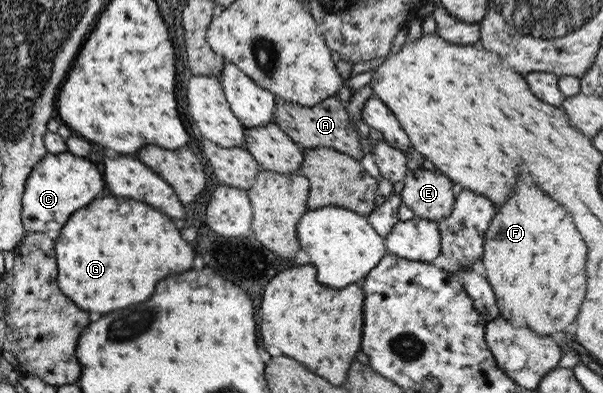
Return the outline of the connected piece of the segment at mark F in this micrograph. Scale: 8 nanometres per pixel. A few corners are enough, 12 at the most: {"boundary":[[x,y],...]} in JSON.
{"boundary":[[540,190],[514,192],[479,268],[502,318],[538,336],[574,320],[586,246]]}

